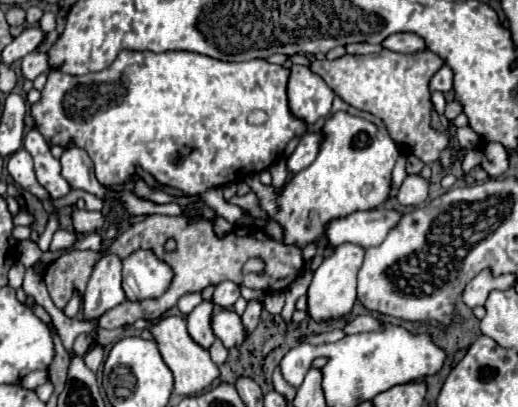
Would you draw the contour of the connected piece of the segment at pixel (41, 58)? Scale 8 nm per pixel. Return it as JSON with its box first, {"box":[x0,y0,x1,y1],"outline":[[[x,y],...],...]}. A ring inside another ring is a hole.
{"box":[22,52,48,80],"outline":[[[32,52],[28,56],[24,56],[22,60],[22,74],[28,80],[34,80],[36,76],[40,76],[42,72],[48,72],[48,56],[42,52]]]}

